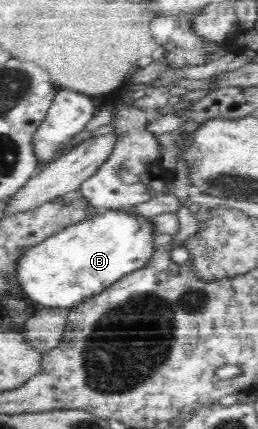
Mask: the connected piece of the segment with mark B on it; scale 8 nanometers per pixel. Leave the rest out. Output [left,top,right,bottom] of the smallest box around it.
[18,208,159,309]

